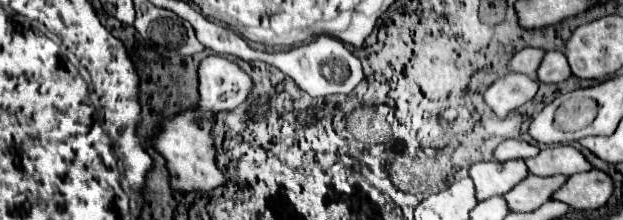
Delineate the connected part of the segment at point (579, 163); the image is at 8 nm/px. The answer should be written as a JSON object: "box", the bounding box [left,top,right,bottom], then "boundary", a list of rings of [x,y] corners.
{"box":[526,146,592,176],"boundary":[[[552,146],[542,148],[538,156],[526,158],[528,174],[534,176],[554,176],[554,174],[578,174],[592,170],[590,162],[572,146]]]}

